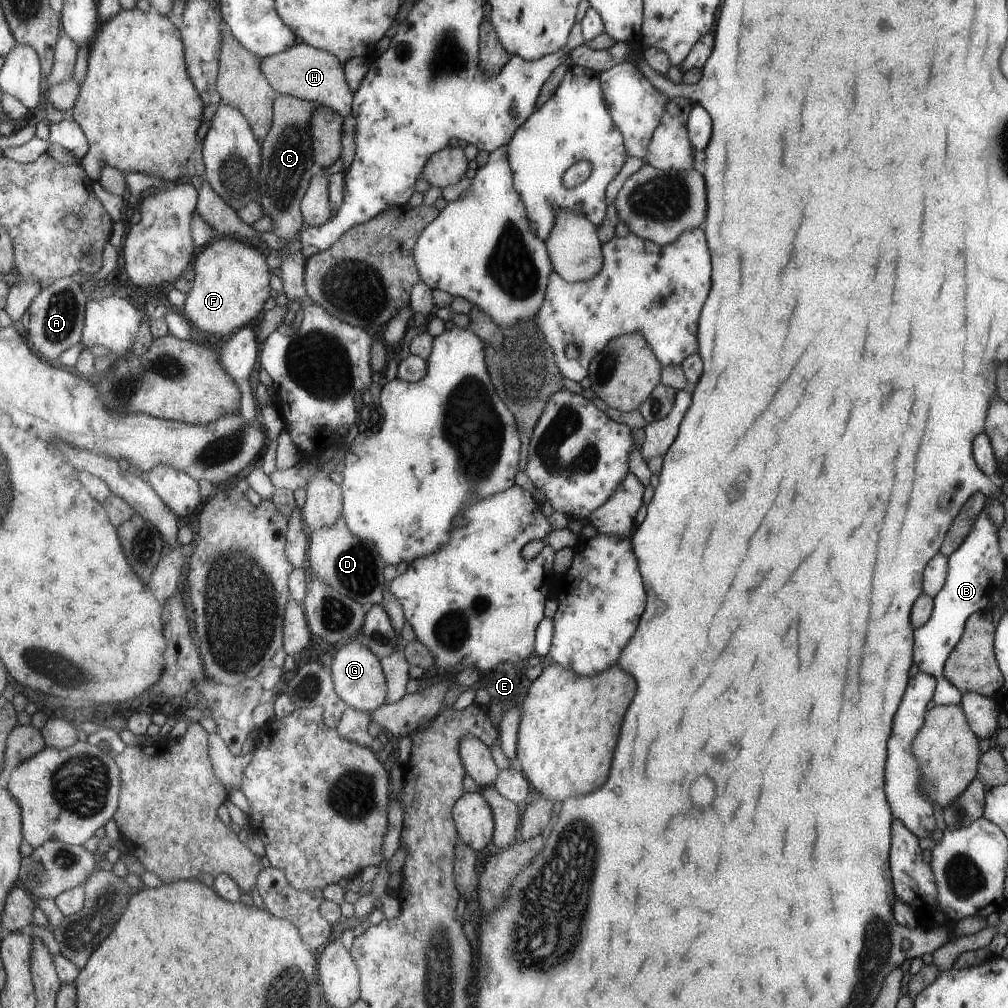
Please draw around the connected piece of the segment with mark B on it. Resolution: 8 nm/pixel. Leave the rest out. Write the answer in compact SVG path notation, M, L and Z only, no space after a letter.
M985 506L978 512L964 542L948 556L947 578L939 594L932 598L932 611L927 622L913 632L917 636L917 648L913 648L913 662L919 671L936 680L933 691L935 705L958 705L963 694L944 677L944 662L956 646L969 615L988 606L990 592L1003 578L1006 564L998 547L998 528L990 521Z

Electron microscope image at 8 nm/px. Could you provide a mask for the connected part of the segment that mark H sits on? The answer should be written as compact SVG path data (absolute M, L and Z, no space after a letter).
M302 43L259 59L260 71L276 95L291 95L311 101L344 117L350 114L353 92L345 82L342 64L332 54Z

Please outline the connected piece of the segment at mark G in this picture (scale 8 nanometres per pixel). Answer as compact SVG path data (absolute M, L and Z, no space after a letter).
M349 641L349 644L340 645L334 656L327 661L336 695L347 707L370 713L385 704L388 694L386 678L375 653L367 650L366 646Z

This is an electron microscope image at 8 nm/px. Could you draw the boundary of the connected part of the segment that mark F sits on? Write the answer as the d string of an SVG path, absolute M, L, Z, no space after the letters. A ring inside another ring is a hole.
M225 237L213 240L195 259L194 272L183 316L207 335L228 338L227 334L249 324L269 298L269 268L263 254L237 240Z

